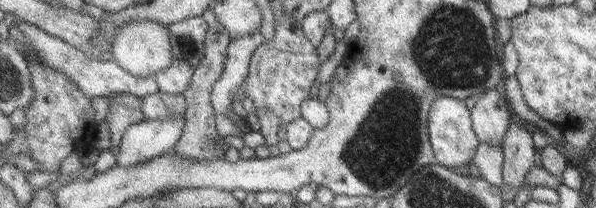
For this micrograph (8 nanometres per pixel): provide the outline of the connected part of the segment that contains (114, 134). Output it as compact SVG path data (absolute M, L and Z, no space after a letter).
M114 93L108 97L109 111L106 115L111 145L120 146L126 130L134 124L146 121L142 111L142 98L128 93Z

